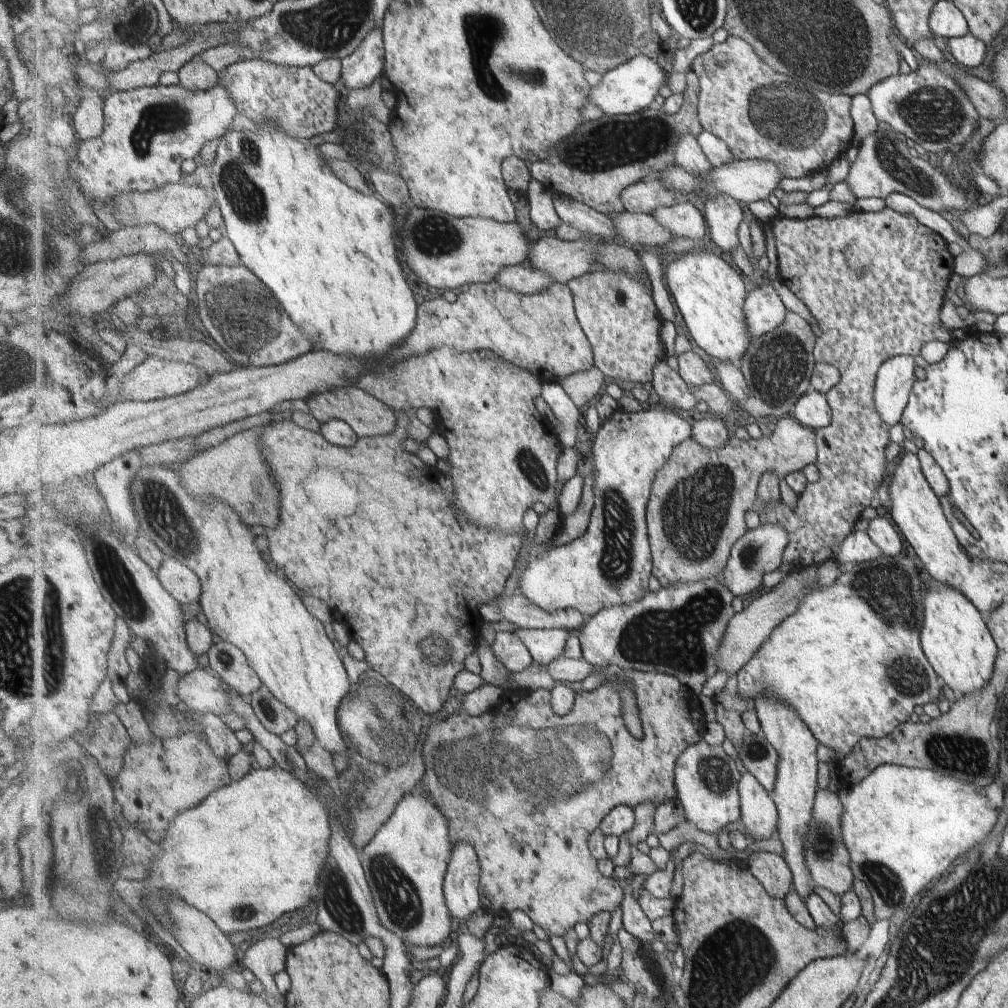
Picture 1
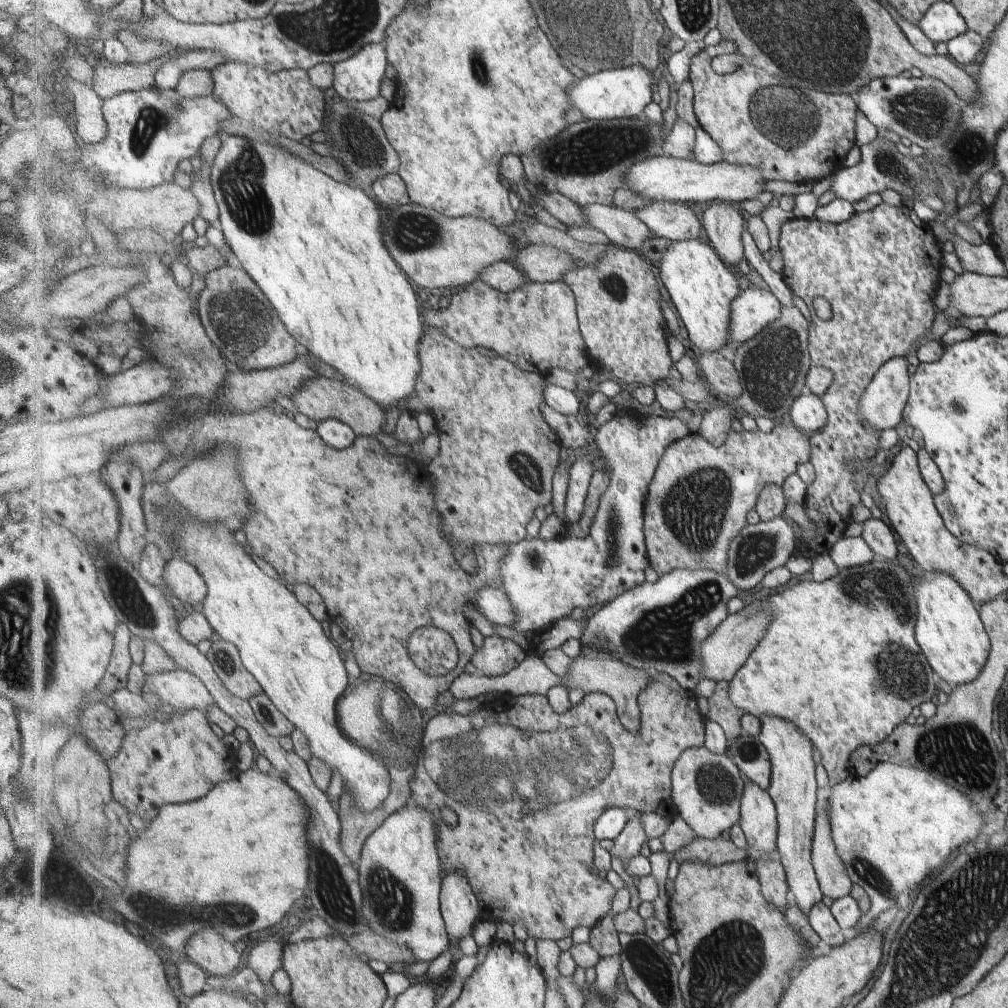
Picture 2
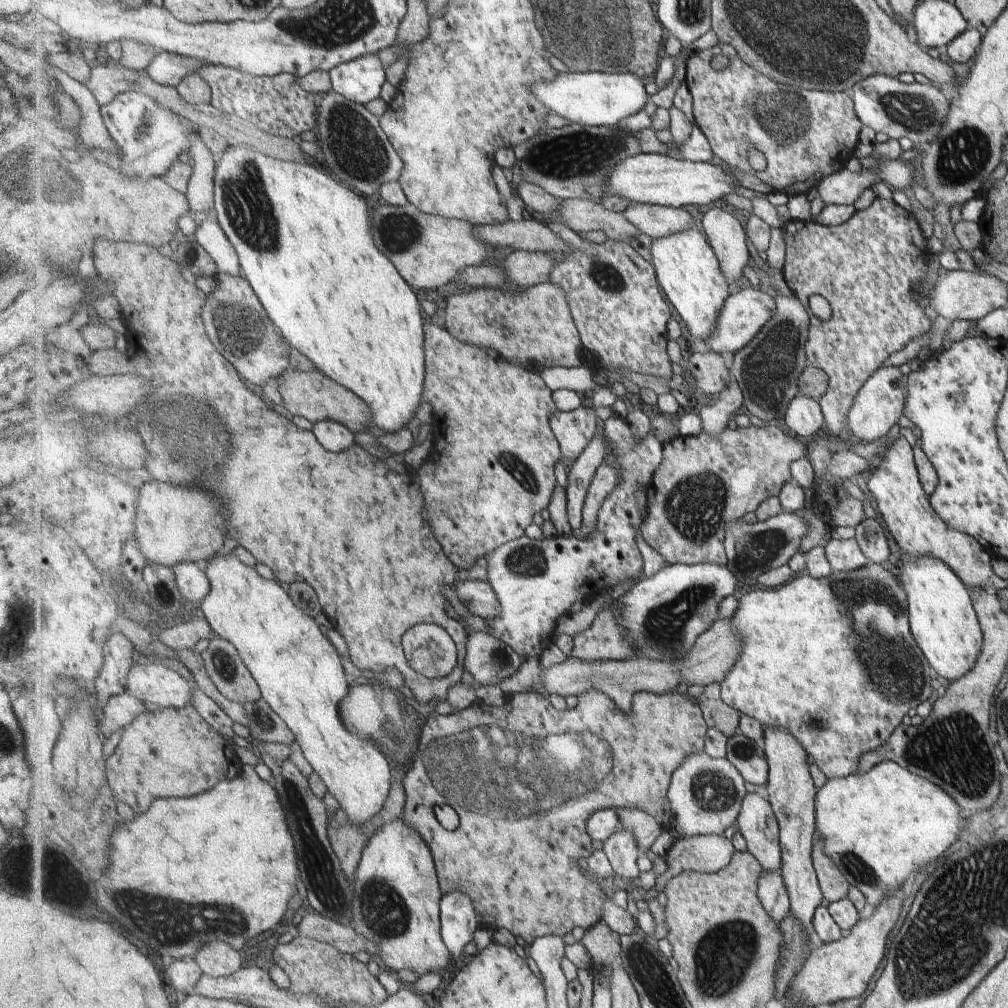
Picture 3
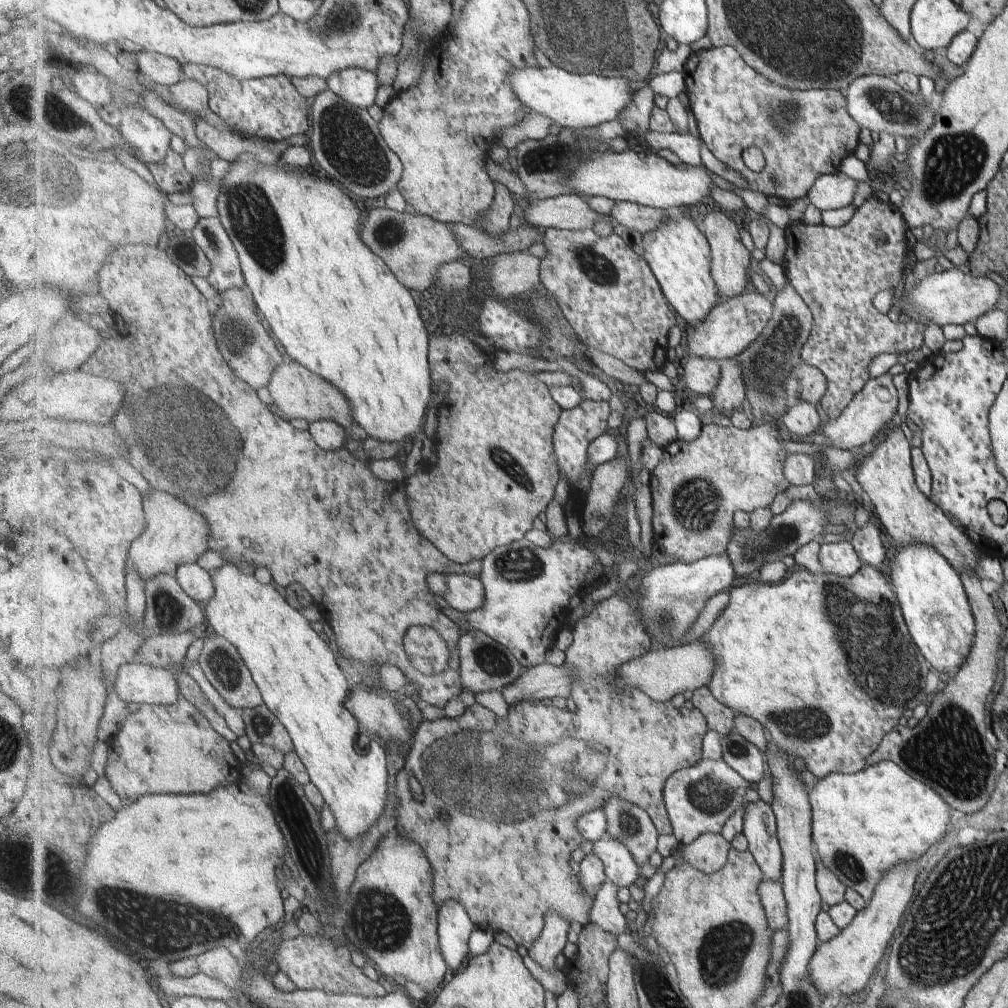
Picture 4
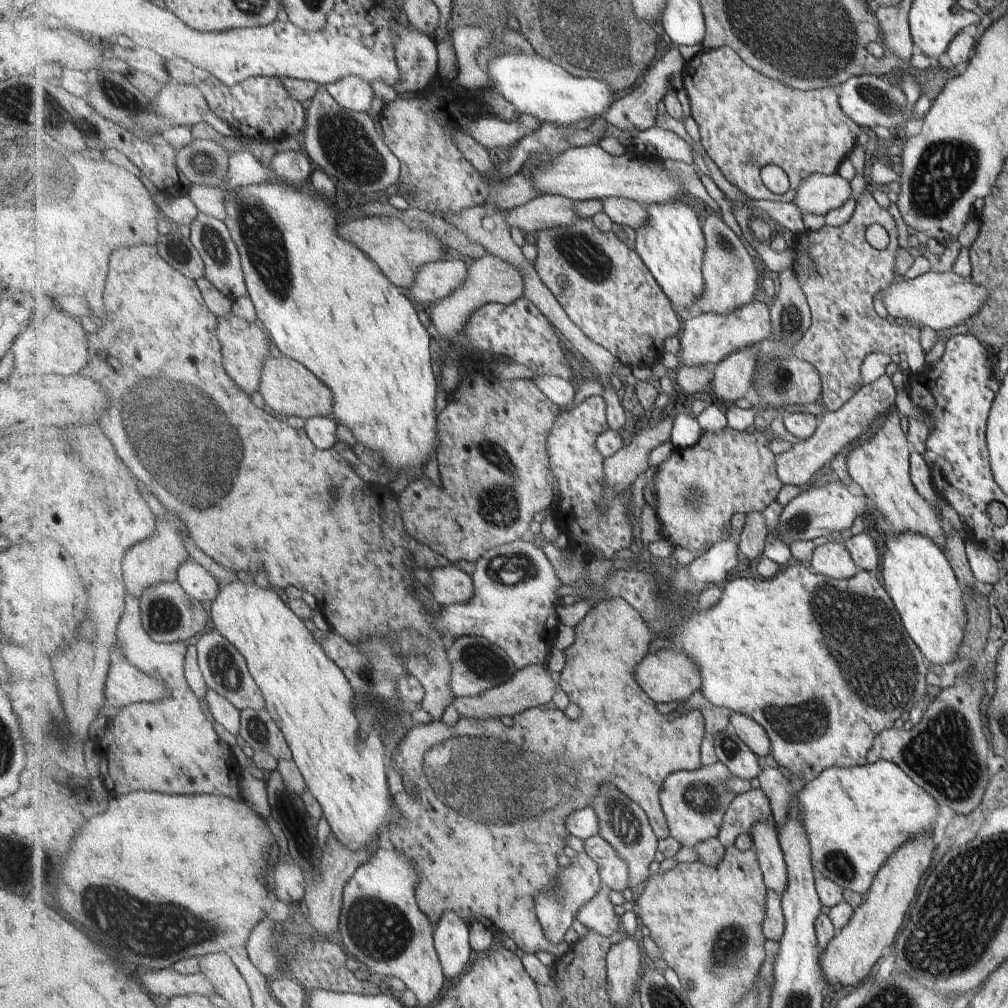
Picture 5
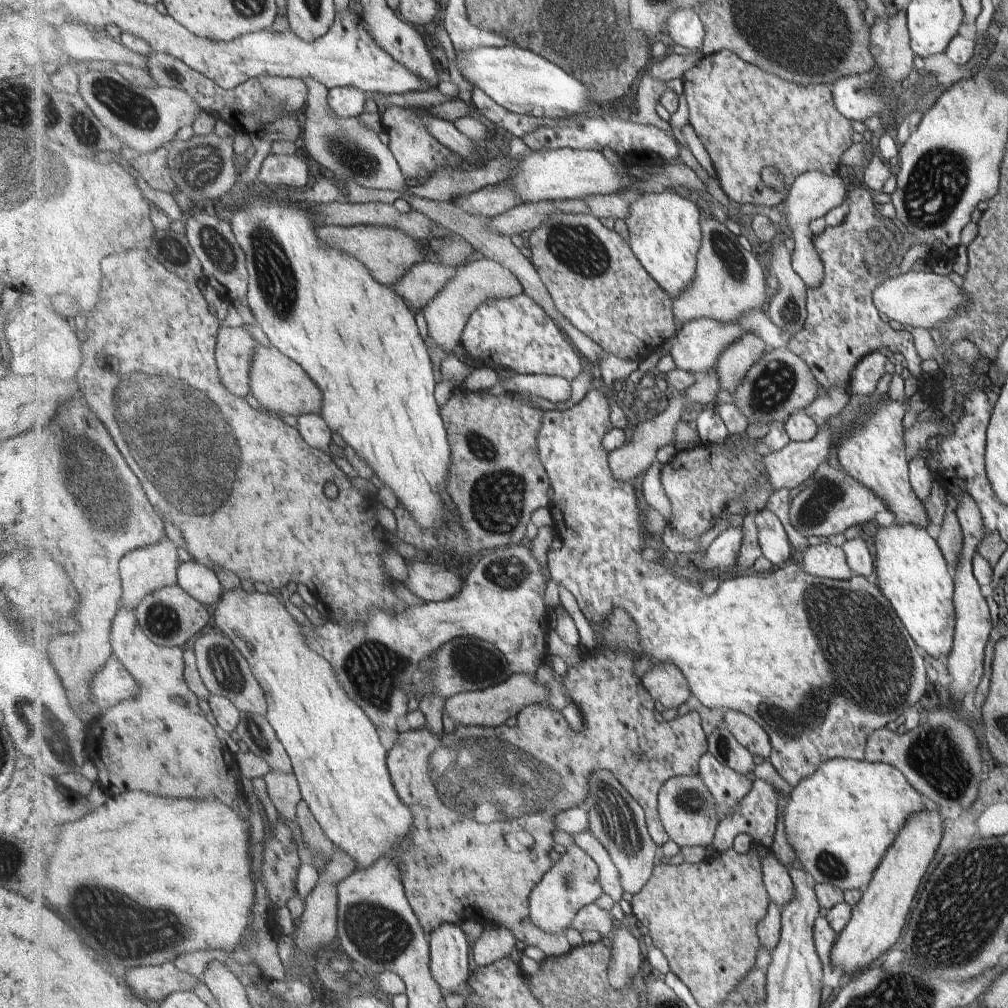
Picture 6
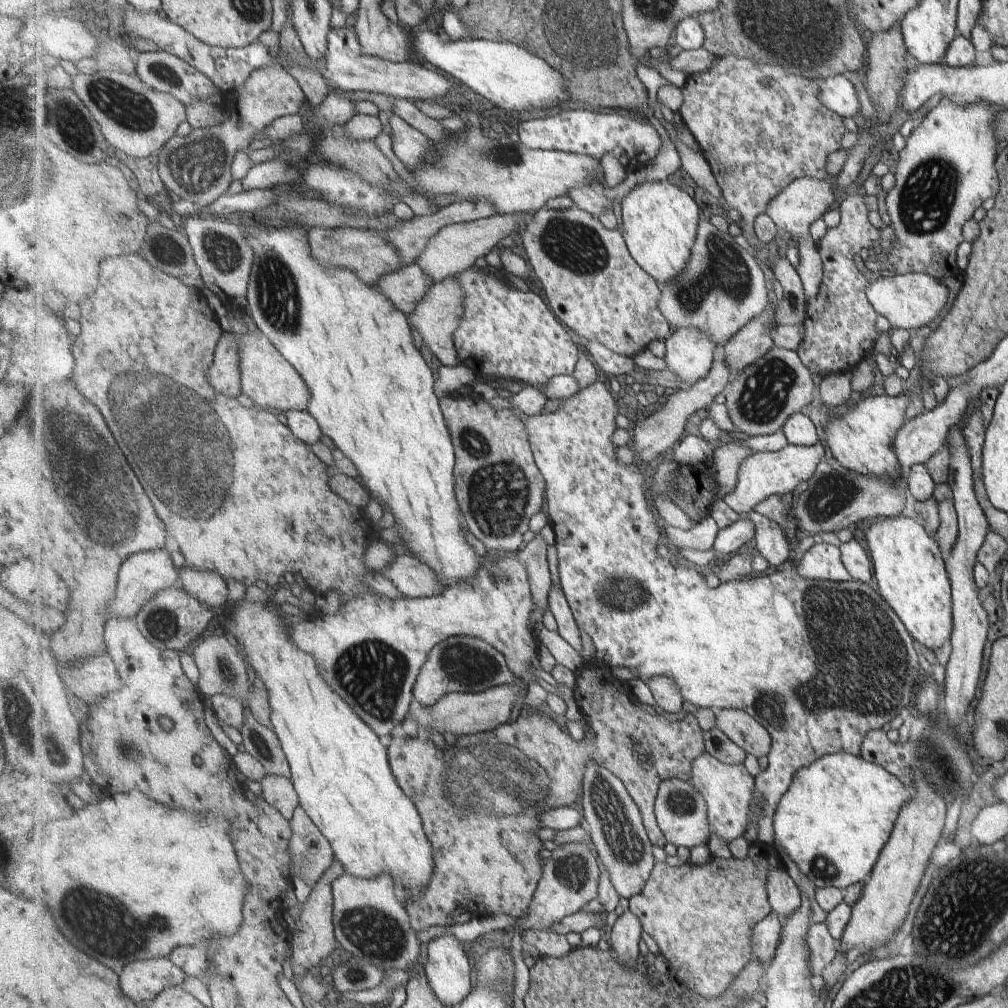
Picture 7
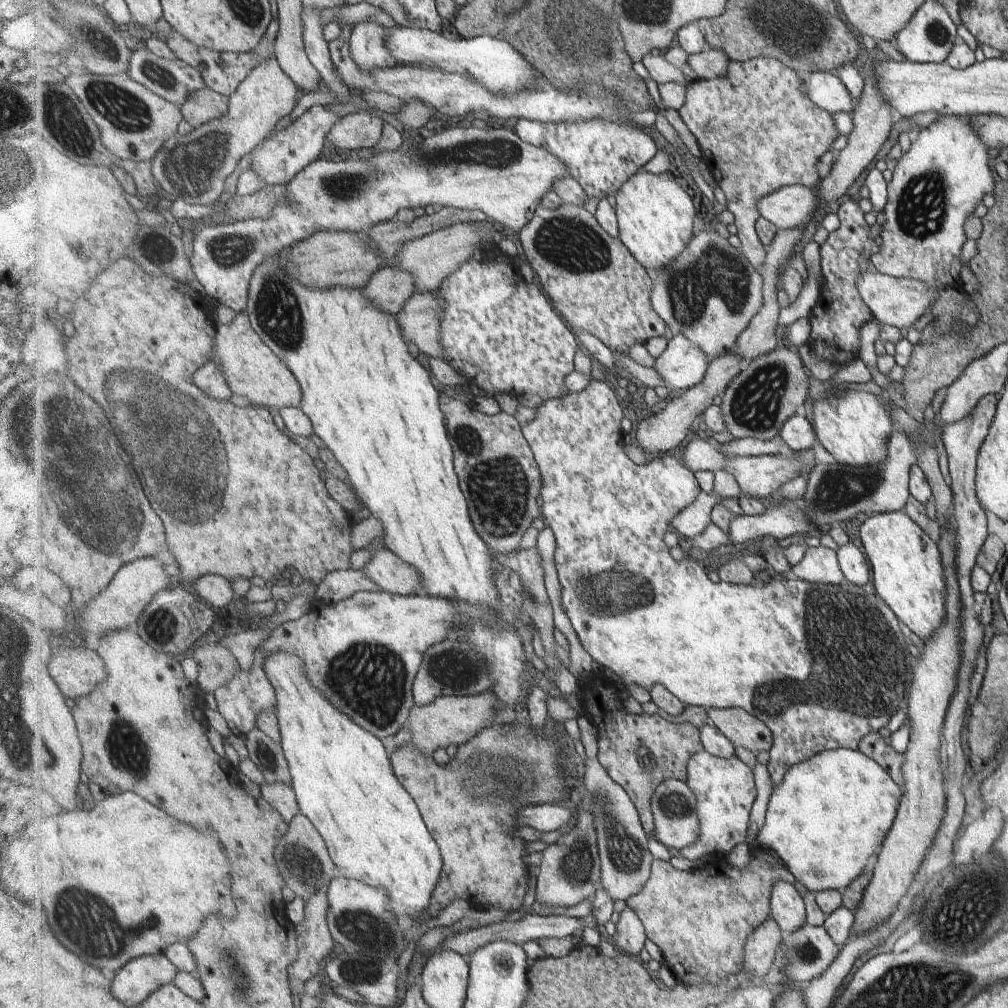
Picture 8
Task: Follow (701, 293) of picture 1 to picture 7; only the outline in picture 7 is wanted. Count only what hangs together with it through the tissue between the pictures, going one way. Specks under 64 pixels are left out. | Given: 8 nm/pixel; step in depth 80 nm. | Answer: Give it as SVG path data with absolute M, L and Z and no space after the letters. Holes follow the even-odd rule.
M666 180L645 182L621 200L622 228L629 250L636 262L661 285L682 275L689 266L700 228L697 202L687 192Z

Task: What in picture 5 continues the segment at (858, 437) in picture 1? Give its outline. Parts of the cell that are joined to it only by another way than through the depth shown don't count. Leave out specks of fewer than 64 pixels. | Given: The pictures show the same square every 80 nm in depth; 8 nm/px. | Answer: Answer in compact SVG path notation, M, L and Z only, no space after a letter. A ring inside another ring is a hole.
M865 190L856 203L856 208L849 221L840 227L824 225L818 231L802 230L794 235L794 254L797 251L804 251L812 257L812 262L816 263L816 269L813 274L805 271L795 270L799 282L806 294L808 305L812 310L812 325L804 334L803 340L800 340L794 346L794 354L799 359L813 363L820 372L823 392L821 403L824 404L827 412L837 412L841 410L849 400L855 396L855 393L866 382L862 373L864 360L871 353L885 353L889 356L893 354L906 354L906 362L911 373L923 372L923 352L919 346L919 328L915 324L902 322L901 324L889 324L887 320L877 316L877 310L873 306L873 298L891 284L893 278L893 268L895 268L895 250L897 250L897 232L893 218L885 207L875 200L871 191ZM871 224L880 224L888 234L888 244L884 249L877 250L867 242L865 232Z

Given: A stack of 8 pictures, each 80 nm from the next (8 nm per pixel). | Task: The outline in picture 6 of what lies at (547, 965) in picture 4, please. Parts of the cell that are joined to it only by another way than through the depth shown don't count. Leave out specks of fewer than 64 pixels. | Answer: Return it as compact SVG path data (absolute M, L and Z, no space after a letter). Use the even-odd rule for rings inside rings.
M571 845L564 854L561 854L560 859L554 862L553 868L545 874L540 884L533 889L530 897L531 920L546 933L563 935L567 928L575 924L580 910L599 900L603 892L600 868L595 859L579 845Z

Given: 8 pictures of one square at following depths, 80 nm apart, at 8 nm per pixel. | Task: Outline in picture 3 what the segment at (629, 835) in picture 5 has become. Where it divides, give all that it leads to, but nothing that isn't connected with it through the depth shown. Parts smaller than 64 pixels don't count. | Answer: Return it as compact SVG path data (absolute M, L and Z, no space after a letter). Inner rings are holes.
M615 808L615 810L619 813L620 821L623 829L629 829L634 832L634 835L637 837L641 853L643 854L644 850L647 850L653 846L653 842L663 834L664 828L658 820L649 813L642 811L641 809L630 809L630 808Z

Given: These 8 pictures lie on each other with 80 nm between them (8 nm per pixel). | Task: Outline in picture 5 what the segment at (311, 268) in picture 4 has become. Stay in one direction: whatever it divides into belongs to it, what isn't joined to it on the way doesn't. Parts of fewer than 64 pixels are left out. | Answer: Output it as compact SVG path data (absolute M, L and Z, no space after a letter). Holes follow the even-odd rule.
M274 179L263 181L259 184L251 183L248 185L234 186L230 191L227 190L224 205L226 208L226 217L224 223L228 226L237 243L242 265L244 266L244 275L248 286L248 296L251 298L258 321L269 333L274 344L280 352L297 362L304 364L313 374L316 374L329 388L334 392L334 413L336 414L335 422L337 424L347 424L351 428L359 442L379 448L385 454L385 462L391 466L387 468L391 471L392 476L398 476L400 470L419 468L423 462L429 458L429 454L435 450L437 454L440 446L440 434L438 426L438 417L435 418L435 398L437 398L437 380L435 380L435 370L431 364L431 336L423 322L419 320L419 314L415 310L411 296L407 290L389 280L389 277L382 273L378 262L375 262L367 253L361 250L355 243L349 242L349 239L342 237L339 232L340 227L345 223L340 221L341 214L337 208L329 204L333 197L326 198L315 189L311 192L303 190L300 185L290 185L289 183L275 184Z

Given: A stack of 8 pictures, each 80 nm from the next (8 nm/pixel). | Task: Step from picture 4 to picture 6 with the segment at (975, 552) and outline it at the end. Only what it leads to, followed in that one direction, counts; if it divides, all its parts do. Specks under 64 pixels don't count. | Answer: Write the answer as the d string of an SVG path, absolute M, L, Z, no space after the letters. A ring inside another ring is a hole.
M897 401L879 402L873 405L874 412L870 420L859 430L853 427L847 436L843 436L836 444L839 462L855 480L869 487L869 490L883 501L886 508L893 514L893 524L913 525L924 529L928 524L928 516L924 503L917 498L910 482L907 482L907 458L903 452L903 405Z

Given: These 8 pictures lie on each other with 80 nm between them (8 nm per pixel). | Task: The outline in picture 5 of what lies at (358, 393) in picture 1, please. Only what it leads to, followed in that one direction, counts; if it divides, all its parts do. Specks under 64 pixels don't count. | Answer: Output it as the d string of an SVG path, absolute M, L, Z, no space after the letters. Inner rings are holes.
M269 357L262 374L259 390L266 404L279 414L298 416L303 420L311 417L329 417L335 420L334 392L316 374L295 359Z

